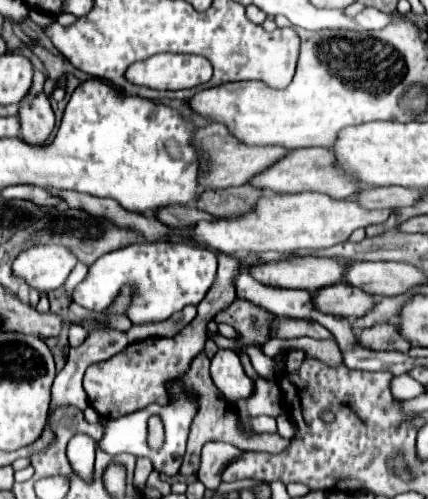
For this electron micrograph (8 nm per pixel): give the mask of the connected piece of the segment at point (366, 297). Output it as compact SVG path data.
M338 282L314 292L312 302L314 308L318 308L318 312L322 314L358 318L374 306L374 296L354 286L348 286L346 282Z

